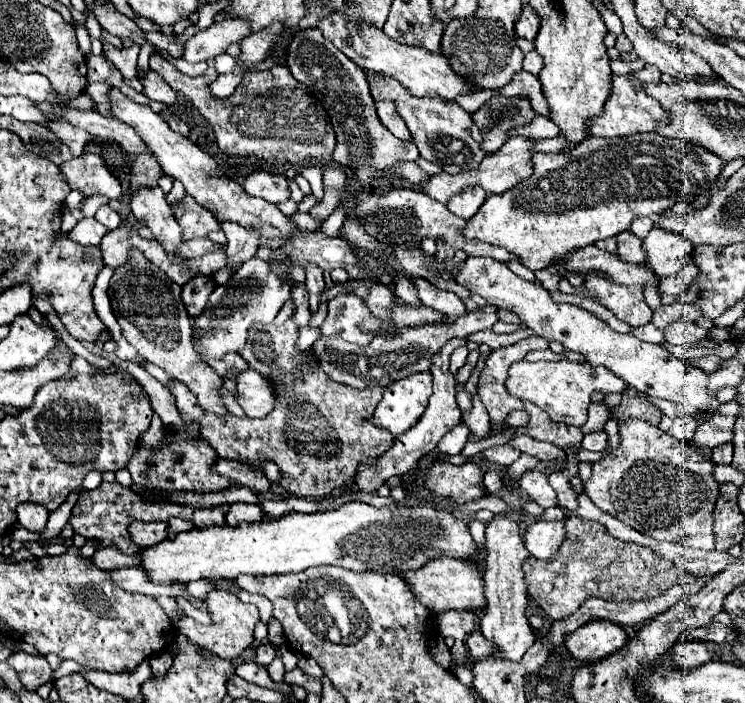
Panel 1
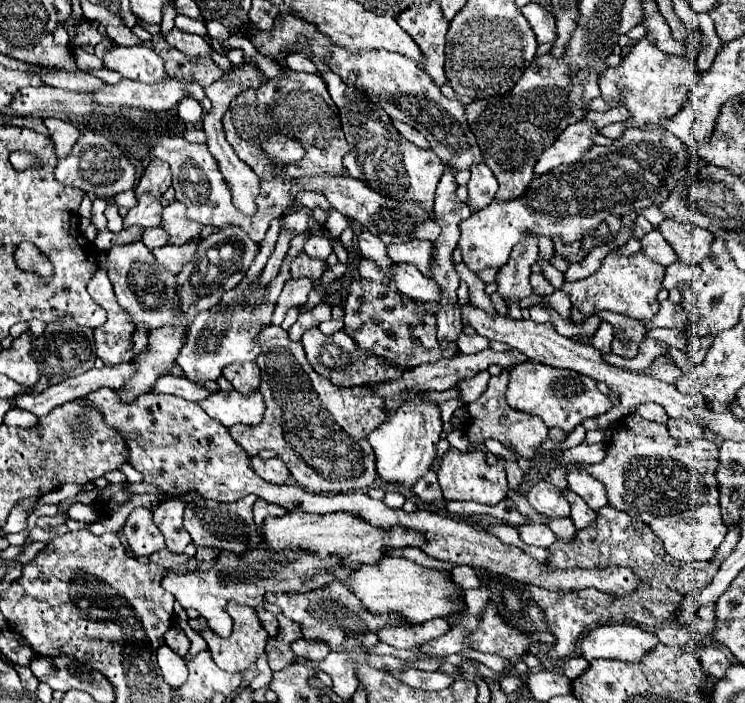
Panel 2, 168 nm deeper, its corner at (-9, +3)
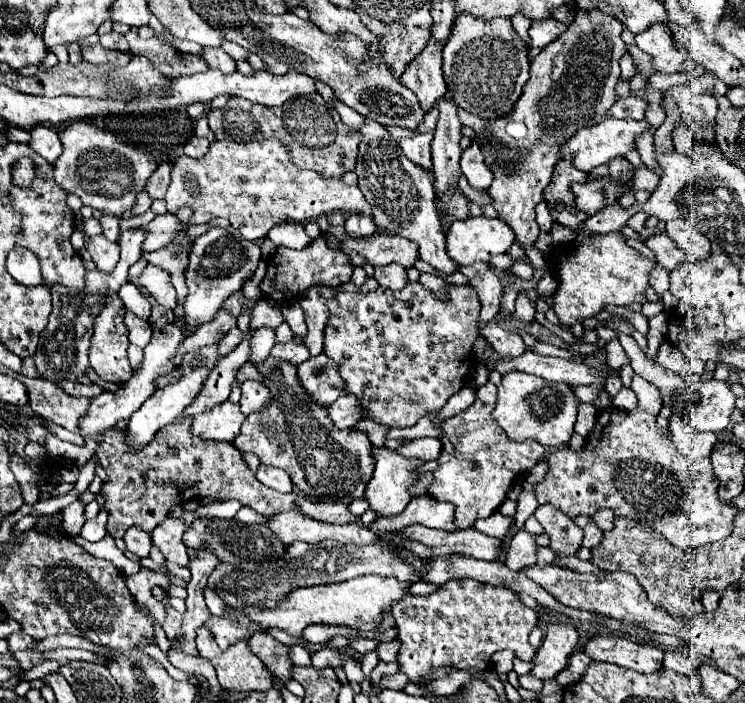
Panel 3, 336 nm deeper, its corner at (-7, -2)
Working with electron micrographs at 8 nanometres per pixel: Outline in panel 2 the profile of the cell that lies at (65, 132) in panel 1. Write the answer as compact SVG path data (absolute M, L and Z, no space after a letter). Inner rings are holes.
M46 117L44 119L44 125L48 127L50 131L50 139L54 141L54 147L56 147L56 155L60 159L68 157L72 153L72 147L76 145L76 141L80 139L80 129L72 123L72 121L64 121L64 119L52 119L52 117Z

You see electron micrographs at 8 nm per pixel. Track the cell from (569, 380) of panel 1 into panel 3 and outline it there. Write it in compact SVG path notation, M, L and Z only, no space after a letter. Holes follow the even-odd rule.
M508 372L502 376L502 384L498 386L498 402L496 402L496 408L492 410L492 418L498 422L498 426L506 432L510 440L514 442L534 440L546 448L546 446L560 446L570 440L570 436L574 434L576 406L578 406L578 398L572 394L568 384L548 382L544 378L538 378L526 372Z

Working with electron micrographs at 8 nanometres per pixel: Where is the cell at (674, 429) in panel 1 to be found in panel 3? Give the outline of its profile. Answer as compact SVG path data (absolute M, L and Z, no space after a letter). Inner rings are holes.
M670 418L672 442L684 456L710 456L716 444L716 434L696 432L690 426L684 426L682 418Z

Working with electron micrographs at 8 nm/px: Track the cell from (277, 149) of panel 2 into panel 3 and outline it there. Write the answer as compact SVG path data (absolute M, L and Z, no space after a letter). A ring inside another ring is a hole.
M266 138L260 142L248 142L248 144L222 140L222 142L214 142L210 146L210 152L200 160L180 156L172 168L172 184L166 192L166 200L168 200L168 212L172 214L182 206L192 208L194 210L192 224L206 224L214 218L226 218L236 230L240 230L240 234L246 240L264 238L270 232L270 228L276 226L276 222L290 222L290 220L308 222L312 218L318 218L322 214L332 214L332 212L372 216L370 206L358 186L348 186L342 182L342 178L328 180L314 170L296 168L288 158L288 148L284 148L284 144L278 138Z

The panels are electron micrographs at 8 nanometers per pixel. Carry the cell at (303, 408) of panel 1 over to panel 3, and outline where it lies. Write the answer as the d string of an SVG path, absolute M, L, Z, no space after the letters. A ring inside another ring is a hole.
M270 356L266 364L258 366L258 372L268 380L272 404L262 414L246 416L234 446L240 452L254 452L262 464L288 472L294 486L314 502L332 500L348 504L362 498L376 462L366 434L350 428L336 430L332 422L328 422L328 410L316 406L316 402L304 394L296 378L296 366L288 366Z

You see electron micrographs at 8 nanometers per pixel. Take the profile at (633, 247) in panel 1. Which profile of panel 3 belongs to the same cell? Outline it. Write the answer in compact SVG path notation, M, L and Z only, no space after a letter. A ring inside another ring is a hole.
M666 234L648 238L646 246L656 252L658 264L664 266L666 270L674 270L676 266L680 266L682 262L688 260L688 254L684 254L684 250L680 250L680 246L676 246L676 242L672 242Z

